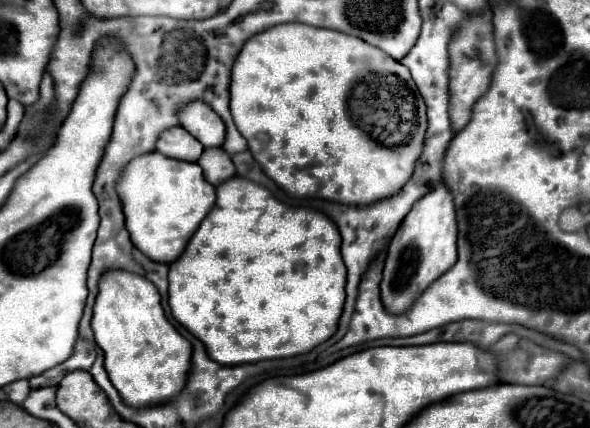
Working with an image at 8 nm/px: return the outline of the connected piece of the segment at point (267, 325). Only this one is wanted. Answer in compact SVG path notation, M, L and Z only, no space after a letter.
M233 177L217 187L217 201L211 213L203 219L191 241L187 243L187 249L183 255L169 265L169 307L171 315L177 323L181 323L191 335L195 335L199 341L203 341L209 357L213 361L219 361L221 365L243 365L243 363L255 363L265 359L283 359L283 357L295 357L313 351L317 345L327 341L335 331L337 323L343 311L345 301L345 265L341 259L341 237L335 227L335 223L313 209L305 207L289 207L281 201L277 201L269 189L241 177Z

